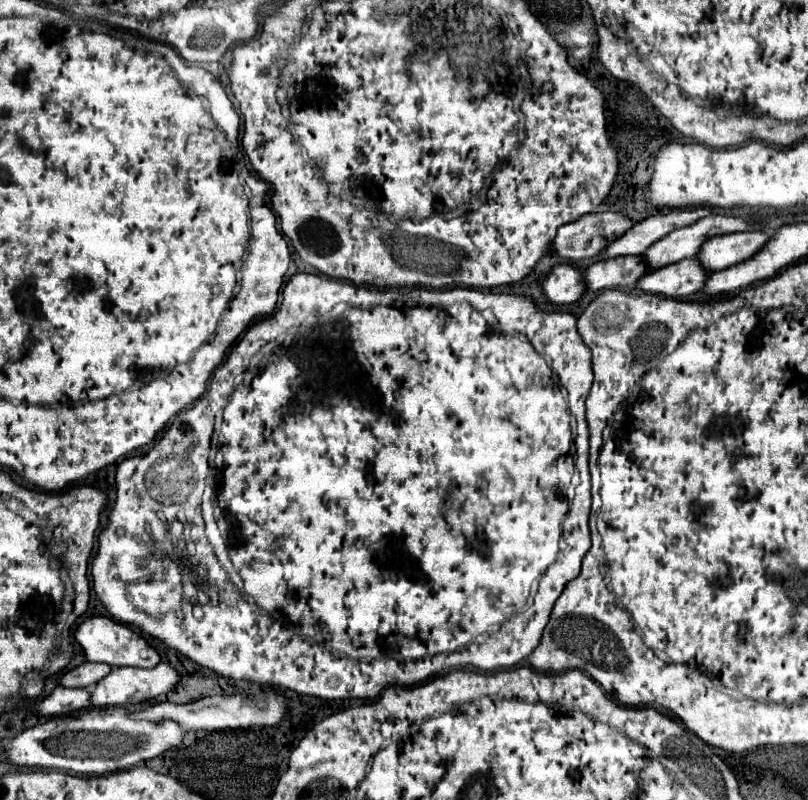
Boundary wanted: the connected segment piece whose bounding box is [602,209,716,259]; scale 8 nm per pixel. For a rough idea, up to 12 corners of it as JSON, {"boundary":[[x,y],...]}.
{"boundary":[[674,209],[646,217],[608,245],[602,259],[640,255],[714,209]]}

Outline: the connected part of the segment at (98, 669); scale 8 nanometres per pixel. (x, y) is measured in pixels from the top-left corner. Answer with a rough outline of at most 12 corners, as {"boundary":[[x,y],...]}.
{"boundary":[[82,663],[68,671],[64,687],[92,687],[112,671],[110,665]]}

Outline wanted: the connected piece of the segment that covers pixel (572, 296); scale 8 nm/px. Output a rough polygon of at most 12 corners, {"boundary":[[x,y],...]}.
{"boundary":[[552,267],[542,291],[556,305],[574,303],[586,291],[584,271]]}

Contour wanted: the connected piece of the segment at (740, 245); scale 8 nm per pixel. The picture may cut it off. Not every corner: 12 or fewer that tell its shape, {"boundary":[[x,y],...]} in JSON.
{"boundary":[[768,231],[712,237],[698,259],[720,271],[754,257]]}

